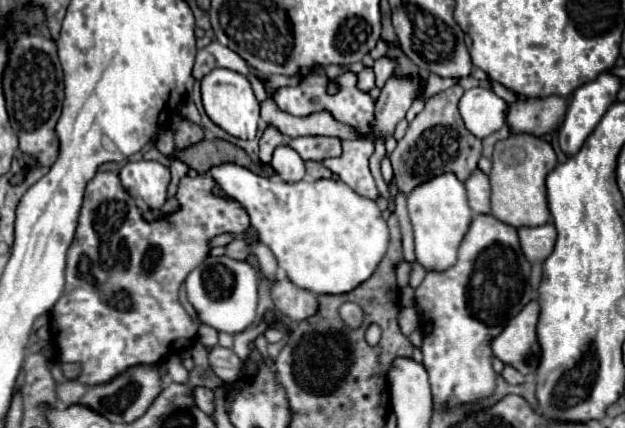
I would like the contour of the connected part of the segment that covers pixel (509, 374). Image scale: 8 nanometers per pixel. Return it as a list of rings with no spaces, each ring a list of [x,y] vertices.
[[[505,366],[501,376],[509,382],[509,384],[523,384],[525,382],[525,376],[521,372],[517,372],[513,366]]]

